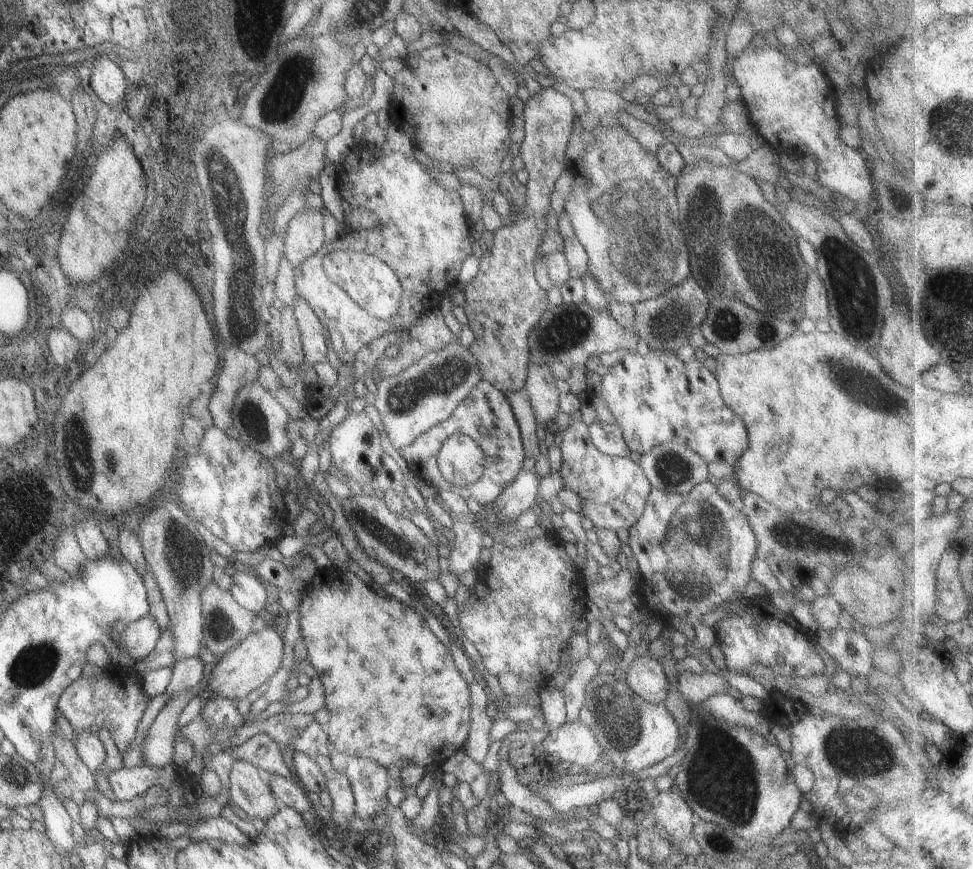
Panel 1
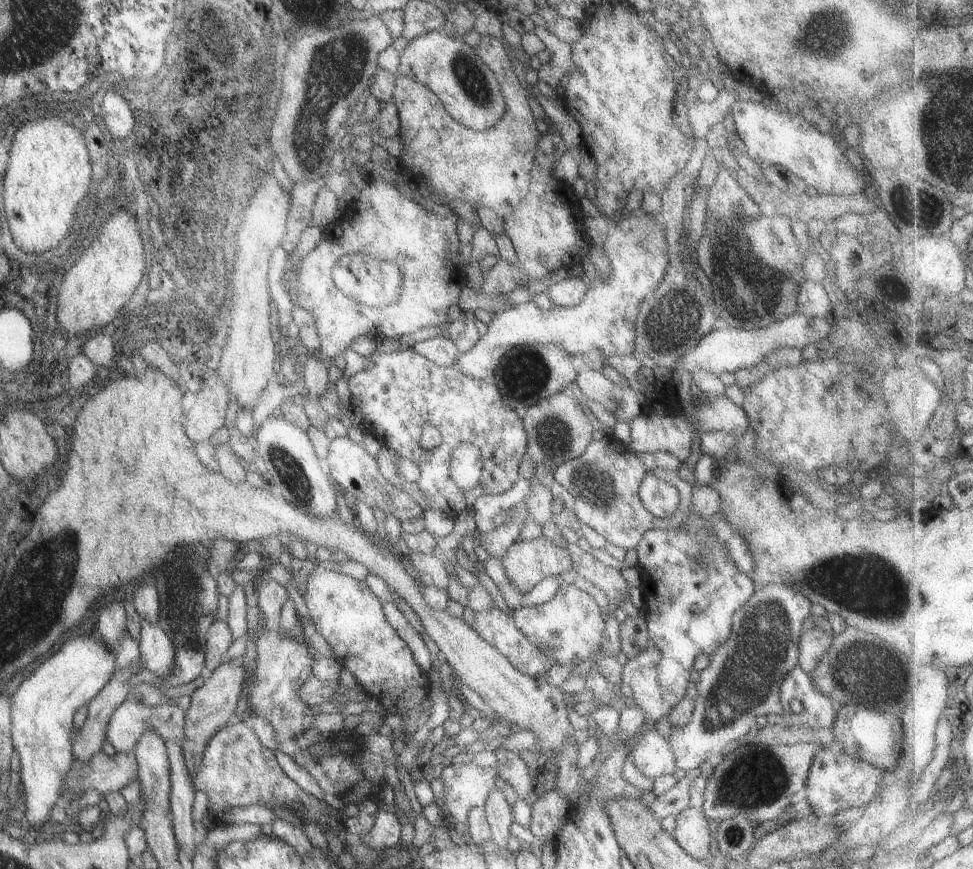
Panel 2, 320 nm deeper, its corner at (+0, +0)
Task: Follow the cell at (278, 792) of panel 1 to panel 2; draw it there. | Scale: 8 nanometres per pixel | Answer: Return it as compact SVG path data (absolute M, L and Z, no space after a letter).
M133 698L125 699L107 719L105 740L115 748L116 752L131 751L142 732L153 731L165 743L179 743L184 731L185 709L177 703L165 703L155 706L141 704Z

